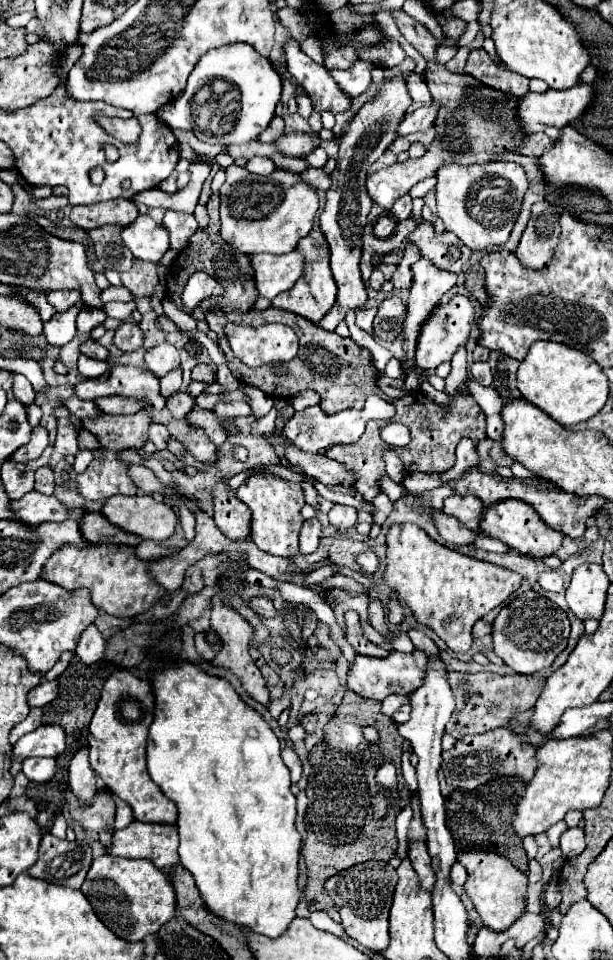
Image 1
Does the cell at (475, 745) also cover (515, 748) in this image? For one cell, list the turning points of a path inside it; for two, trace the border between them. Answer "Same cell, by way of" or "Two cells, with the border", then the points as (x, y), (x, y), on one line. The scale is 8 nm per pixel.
Same cell, by way of (508, 743)

